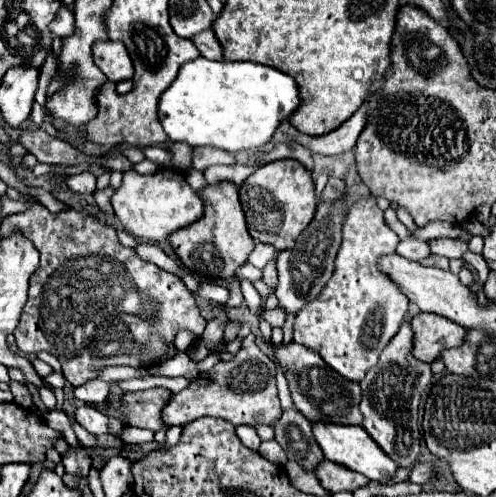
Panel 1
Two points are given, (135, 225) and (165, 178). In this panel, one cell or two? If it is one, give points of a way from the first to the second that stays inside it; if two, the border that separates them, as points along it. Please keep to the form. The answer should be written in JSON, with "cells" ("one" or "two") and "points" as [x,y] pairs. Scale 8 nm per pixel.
{"cells":"one","points":[[136,213]]}

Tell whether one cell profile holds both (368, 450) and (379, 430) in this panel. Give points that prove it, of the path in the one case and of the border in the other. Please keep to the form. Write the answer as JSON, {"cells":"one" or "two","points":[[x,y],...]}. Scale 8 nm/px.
{"cells":"two","points":[[361,425],[366,430],[366,433],[369,433],[370,437],[376,442],[376,445],[394,463],[397,463],[399,468]]}

